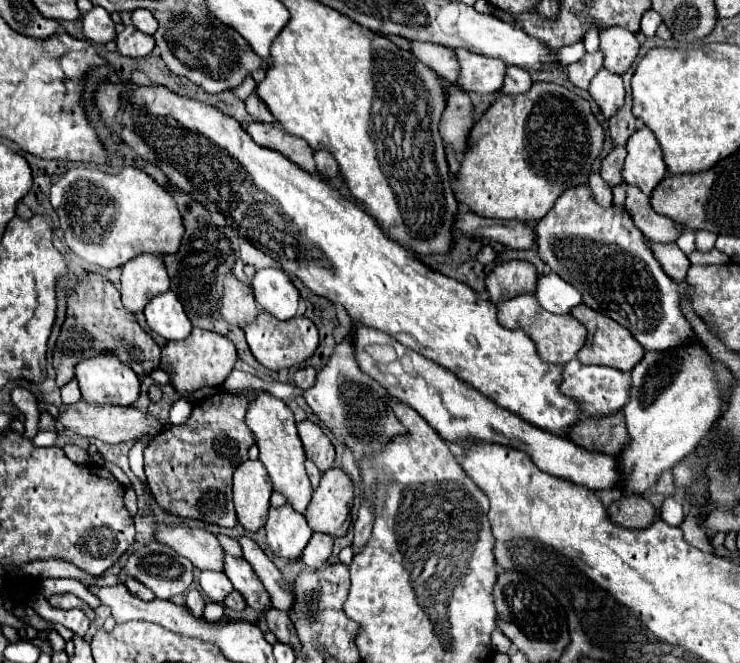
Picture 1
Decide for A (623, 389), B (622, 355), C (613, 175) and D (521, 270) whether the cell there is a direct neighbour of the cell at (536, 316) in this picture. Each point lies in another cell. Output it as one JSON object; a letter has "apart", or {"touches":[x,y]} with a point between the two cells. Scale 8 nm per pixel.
{"A":{"touches":[569,360]},"B":{"touches":[585,330]},"C":"apart","D":{"touches":[515,296]}}

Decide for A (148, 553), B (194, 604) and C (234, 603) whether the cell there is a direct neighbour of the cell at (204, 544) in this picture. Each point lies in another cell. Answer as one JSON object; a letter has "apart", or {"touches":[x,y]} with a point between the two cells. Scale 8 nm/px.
{"A":{"touches":[178,554]},"B":"apart","C":"apart"}

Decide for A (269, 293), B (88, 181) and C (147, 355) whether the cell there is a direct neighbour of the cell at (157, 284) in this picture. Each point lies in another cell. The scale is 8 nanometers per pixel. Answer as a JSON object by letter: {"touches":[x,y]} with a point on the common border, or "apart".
{"A":"apart","B":{"touches":[140,254]},"C":{"touches":[122,302]}}

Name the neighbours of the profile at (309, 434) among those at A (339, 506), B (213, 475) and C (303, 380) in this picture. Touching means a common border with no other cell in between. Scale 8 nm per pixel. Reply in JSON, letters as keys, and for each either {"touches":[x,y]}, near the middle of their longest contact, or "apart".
{"A":{"touches":[329,468]},"B":"apart","C":"apart"}

